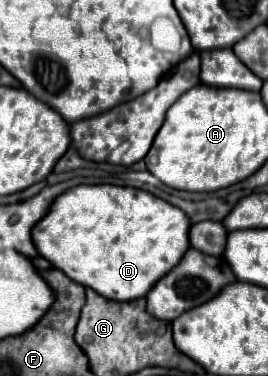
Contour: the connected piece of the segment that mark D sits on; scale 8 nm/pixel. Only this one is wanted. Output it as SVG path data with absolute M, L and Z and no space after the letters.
M80 184L62 192L60 198L50 204L46 216L34 224L32 238L38 254L46 258L54 268L66 272L70 280L96 290L104 298L126 302L146 296L148 290L162 278L162 274L180 262L190 246L188 228L190 220L186 214L182 214L182 210L152 196L150 192L114 184Z

